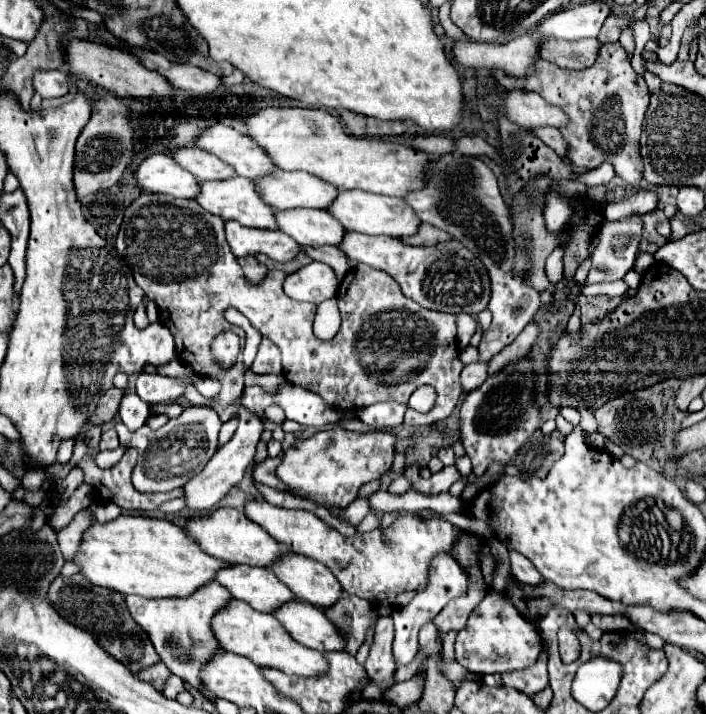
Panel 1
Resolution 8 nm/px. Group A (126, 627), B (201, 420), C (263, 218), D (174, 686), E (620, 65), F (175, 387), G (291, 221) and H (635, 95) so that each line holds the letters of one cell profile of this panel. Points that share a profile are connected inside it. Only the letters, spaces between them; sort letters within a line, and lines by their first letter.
A
B
C
D
E H
F
G

